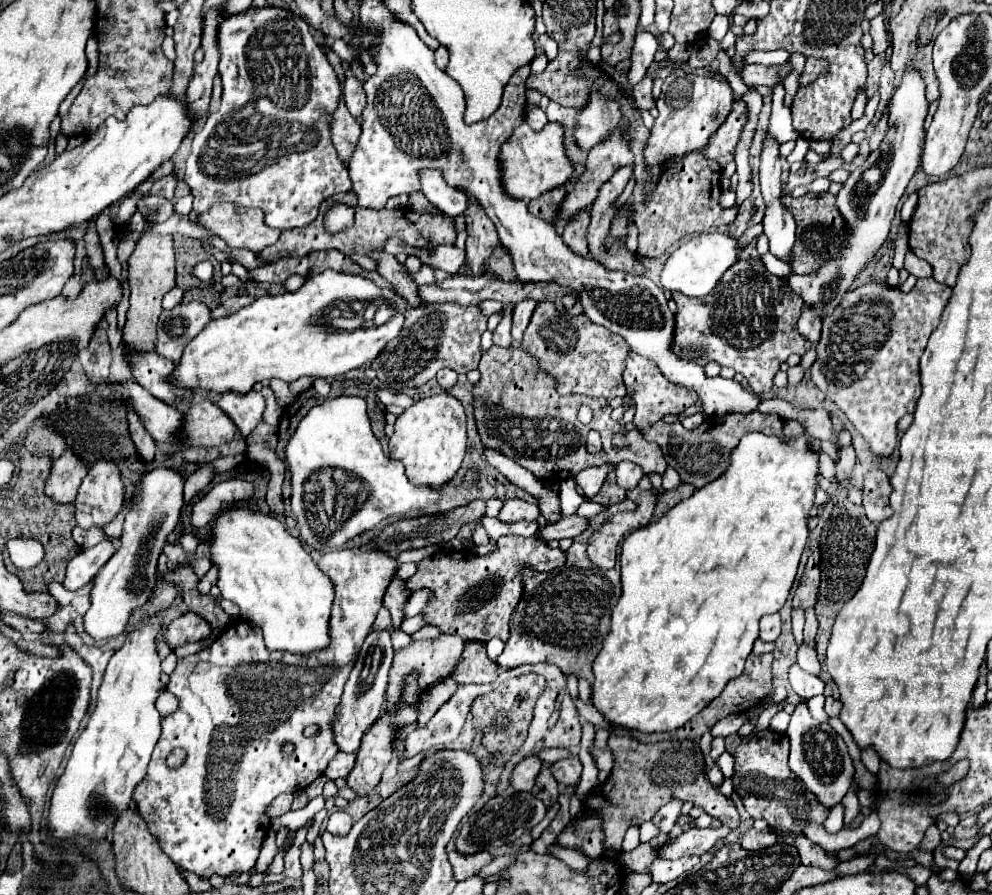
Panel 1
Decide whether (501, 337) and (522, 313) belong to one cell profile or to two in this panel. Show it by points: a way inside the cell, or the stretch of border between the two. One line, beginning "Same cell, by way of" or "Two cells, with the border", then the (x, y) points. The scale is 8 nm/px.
Two cells, with the border (512, 340), (511, 328), (514, 305)

